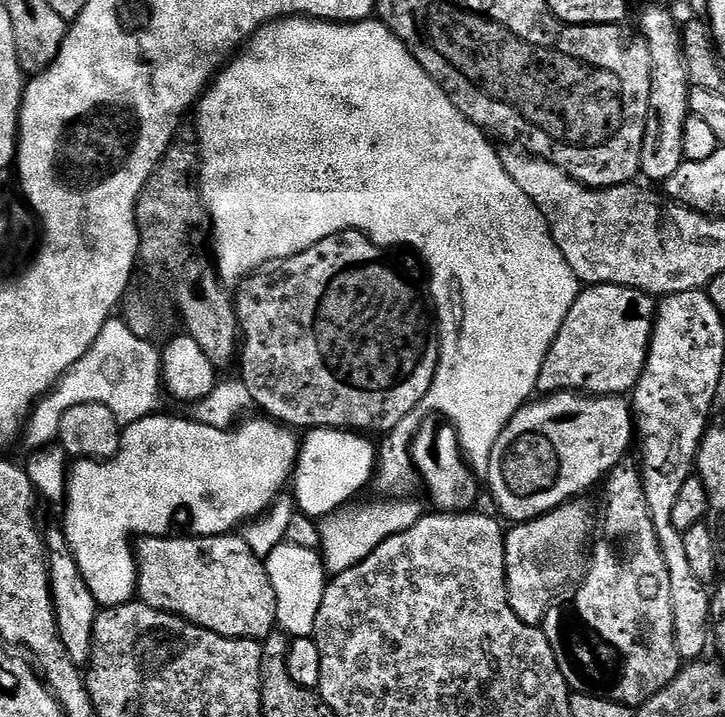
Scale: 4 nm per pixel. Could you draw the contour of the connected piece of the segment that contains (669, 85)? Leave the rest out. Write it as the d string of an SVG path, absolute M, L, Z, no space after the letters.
M656 4L640 16L638 31L646 38L650 46L652 63L652 81L650 82L650 110L646 118L646 134L642 138L642 162L640 171L643 179L663 182L683 164L682 130L686 130L688 111L688 94L690 81L688 67L684 61L684 38L681 25L676 25L676 16L668 8Z

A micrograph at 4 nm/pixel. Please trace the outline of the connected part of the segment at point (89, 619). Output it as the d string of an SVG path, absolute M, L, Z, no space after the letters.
M59 527L47 529L46 543L48 569L52 575L52 600L56 604L56 621L62 646L66 646L70 662L84 666L92 657L92 639L98 605L94 594L90 594L90 586L86 586L86 578L82 578L82 570L78 570L78 562L72 556L68 539L64 537L63 531Z

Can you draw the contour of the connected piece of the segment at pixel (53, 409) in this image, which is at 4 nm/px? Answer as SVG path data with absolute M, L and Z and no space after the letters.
M123 319L108 320L106 326L102 326L102 334L98 334L94 346L82 354L74 367L56 383L56 387L33 408L23 429L22 440L30 447L40 449L29 458L28 464L23 465L23 469L41 501L49 500L60 506L68 495L70 457L59 446L44 447L59 437L62 417L66 415L66 410L70 410L70 406L98 402L111 410L122 426L138 422L159 409L156 407L160 404L160 392L162 396L162 352L154 345L152 340L138 338L138 334L134 334L134 330L130 330Z

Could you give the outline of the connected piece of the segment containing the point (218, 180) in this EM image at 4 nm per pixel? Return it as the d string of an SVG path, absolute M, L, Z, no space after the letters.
M294 16L283 20L276 20L272 24L265 24L259 28L255 36L244 45L242 51L233 56L223 68L219 69L218 75L208 85L203 96L198 101L198 109L200 113L196 116L196 132L198 143L200 146L200 195L204 197L204 206L208 209L208 219L210 221L210 236L214 241L216 239L216 256L214 255L214 267L221 281L239 282L247 280L249 276L259 273L267 264L275 265L277 262L283 262L296 256L302 250L306 250L310 246L314 246L318 242L322 242L322 238L333 236L339 232L361 232L363 236L373 240L375 244L383 246L385 249L392 250L395 244L405 244L408 248L420 252L422 259L428 263L428 272L432 275L432 288L430 284L430 300L434 305L434 315L438 321L438 331L440 334L440 361L438 362L438 370L434 374L434 382L430 382L430 390L426 394L426 398L422 398L418 409L419 415L432 416L437 412L447 423L452 425L452 429L458 434L460 439L460 451L463 452L465 460L468 461L471 471L477 477L487 477L488 467L490 466L490 454L494 454L494 442L498 442L498 438L502 434L502 430L506 430L506 426L514 418L514 414L519 408L523 408L525 404L533 399L536 392L536 383L538 382L538 374L544 365L546 354L550 350L550 346L554 342L554 338L558 334L558 330L562 326L562 322L566 322L566 314L570 314L570 306L574 306L574 302L580 296L582 291L582 282L574 274L574 270L570 270L570 262L566 262L566 258L562 258L562 250L558 250L558 246L554 242L554 238L548 229L546 218L538 210L538 206L534 206L534 202L530 198L526 198L526 194L522 194L518 182L514 182L514 178L510 178L510 174L506 174L504 169L504 161L501 153L496 153L496 148L491 144L489 137L483 128L479 128L462 115L454 106L452 101L444 91L441 90L439 84L432 77L426 74L426 70L422 70L422 66L413 56L408 53L408 47L399 40L379 19L369 18L359 20L356 24L335 24L329 20L310 20L306 16Z

